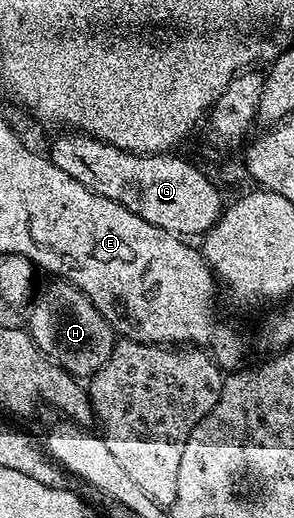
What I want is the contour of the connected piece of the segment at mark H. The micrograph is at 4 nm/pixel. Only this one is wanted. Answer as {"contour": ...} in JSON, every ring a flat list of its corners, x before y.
{"contour":[[53,281,53,284,41,296,39,295,36,296,37,304,36,299,32,304,33,312,30,313,27,324,27,330,38,349,74,377,91,377,96,371,103,369,113,356,115,332,113,326,99,313,99,309,95,309,93,302,73,283,64,281]]}

